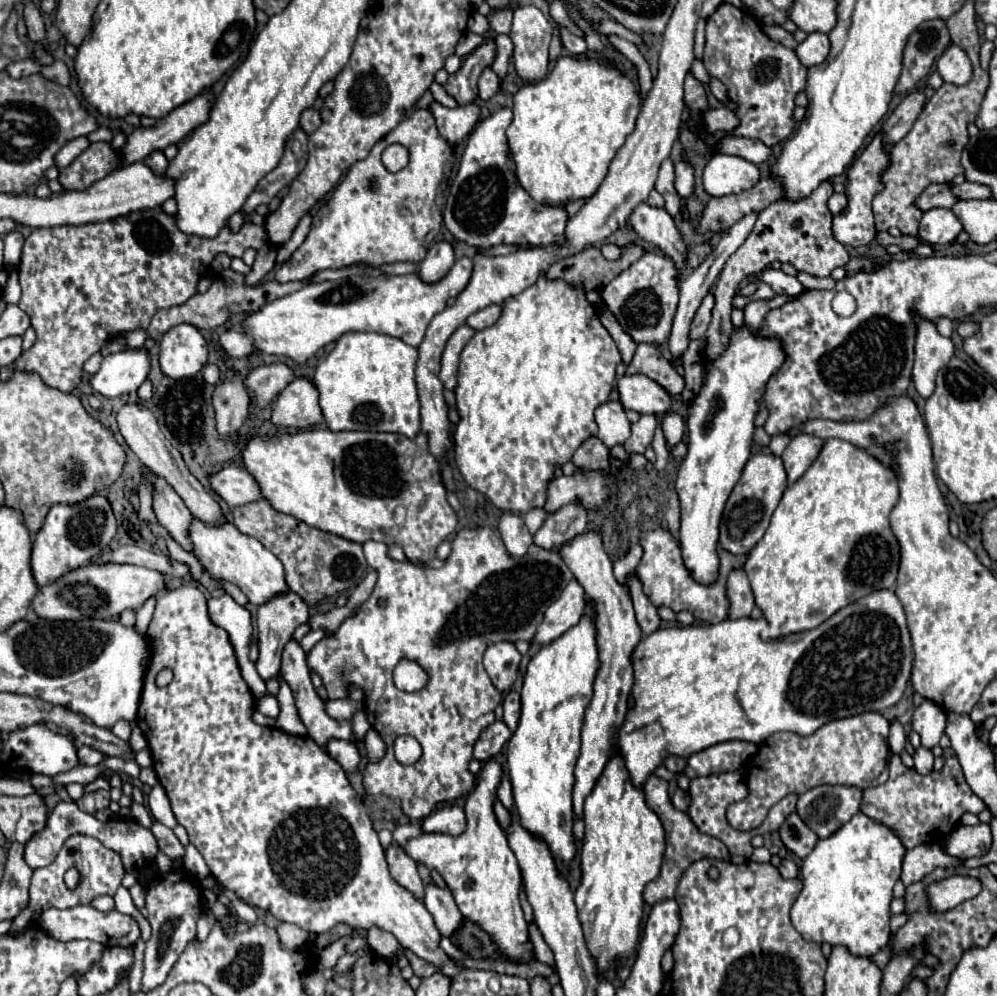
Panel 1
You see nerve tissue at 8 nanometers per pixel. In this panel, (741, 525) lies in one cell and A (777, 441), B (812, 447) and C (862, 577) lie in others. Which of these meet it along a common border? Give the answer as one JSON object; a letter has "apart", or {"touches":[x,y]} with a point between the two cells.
{"A":{"touches":[772,454]},"B":{"touches":[784,471]},"C":{"touches":[769,521]}}

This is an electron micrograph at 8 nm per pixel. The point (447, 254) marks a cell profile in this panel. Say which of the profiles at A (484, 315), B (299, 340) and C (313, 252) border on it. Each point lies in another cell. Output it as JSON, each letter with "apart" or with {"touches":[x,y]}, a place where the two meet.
{"A":"apart","B":{"touches":[433,281]},"C":{"touches":[424,255]}}

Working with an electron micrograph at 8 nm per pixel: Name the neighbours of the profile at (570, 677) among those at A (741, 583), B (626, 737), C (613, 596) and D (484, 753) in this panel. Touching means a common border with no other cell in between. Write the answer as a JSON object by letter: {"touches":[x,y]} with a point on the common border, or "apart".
{"A":"apart","B":"apart","C":{"touches":[584,712]},"D":{"touches":[509,739]}}

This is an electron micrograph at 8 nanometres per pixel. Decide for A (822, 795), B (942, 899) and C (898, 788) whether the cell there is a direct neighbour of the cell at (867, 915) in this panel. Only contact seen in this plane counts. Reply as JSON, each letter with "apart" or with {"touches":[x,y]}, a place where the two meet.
{"A":{"touches":[840,826]},"B":"apart","C":{"touches":[886,825]}}

